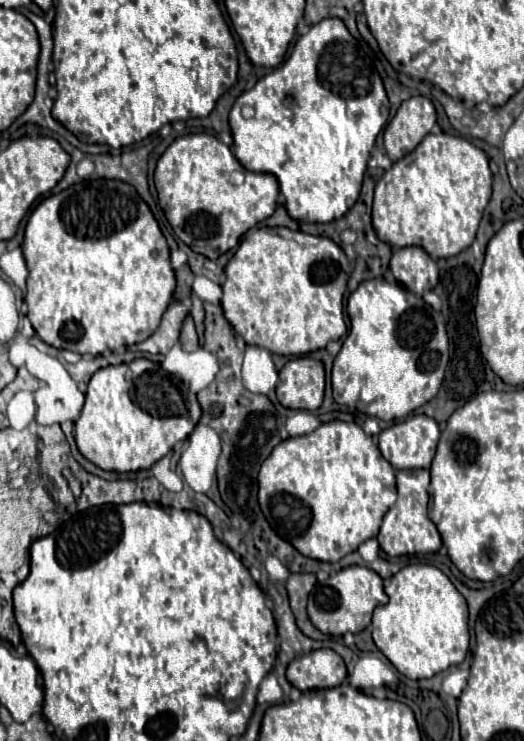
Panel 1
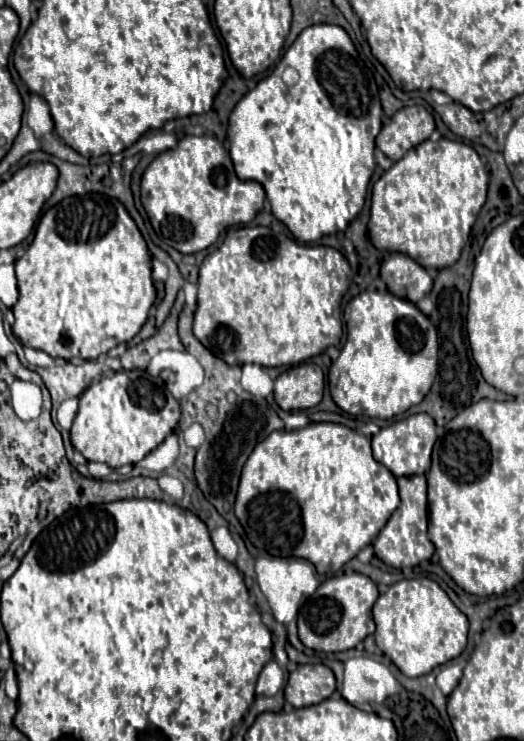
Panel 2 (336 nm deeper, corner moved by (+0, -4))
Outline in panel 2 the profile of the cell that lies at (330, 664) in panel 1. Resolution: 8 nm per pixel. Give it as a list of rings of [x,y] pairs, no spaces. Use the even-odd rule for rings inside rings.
[[[302,664],[290,674],[284,694],[294,708],[304,708],[320,704],[322,700],[330,698],[334,690],[336,690],[336,678],[328,666]]]

